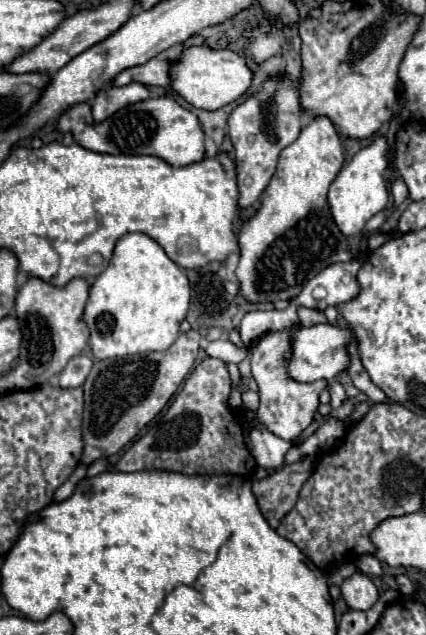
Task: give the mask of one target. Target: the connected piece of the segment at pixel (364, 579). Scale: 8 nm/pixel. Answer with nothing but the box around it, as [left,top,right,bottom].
[340,574,378,610]

